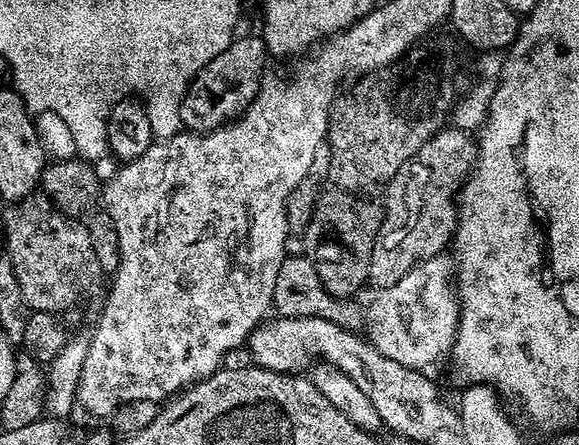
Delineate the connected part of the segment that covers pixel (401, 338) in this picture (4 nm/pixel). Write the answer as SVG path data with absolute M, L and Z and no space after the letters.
M441 253L428 260L420 261L414 265L412 271L406 273L402 279L389 285L387 288L377 290L376 297L371 301L367 311L364 311L364 325L366 321L367 338L371 345L376 347L382 355L401 363L409 369L425 370L438 357L442 358L449 352L454 344L455 331L458 330L461 305L457 300L454 286L456 271L453 260Z

